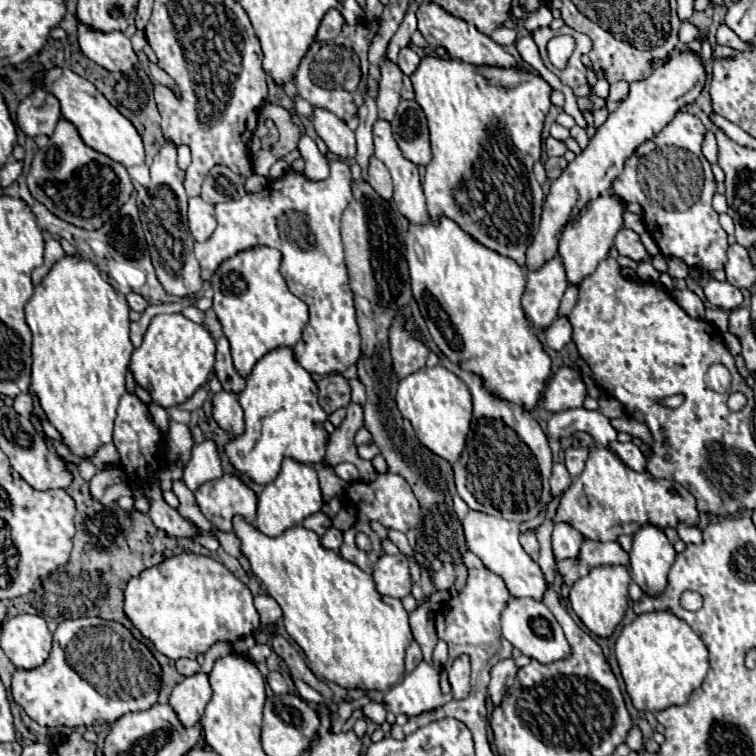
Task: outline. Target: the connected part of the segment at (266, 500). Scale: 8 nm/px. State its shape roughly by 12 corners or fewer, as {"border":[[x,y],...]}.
{"border":[[285,458],[255,526],[279,536],[319,512],[317,472]]}

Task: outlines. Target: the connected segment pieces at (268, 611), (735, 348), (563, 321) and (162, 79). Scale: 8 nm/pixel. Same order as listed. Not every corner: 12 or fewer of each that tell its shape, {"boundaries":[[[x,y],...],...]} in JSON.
{"boundaries":[[[257,594],[255,608],[261,624],[281,618],[279,604],[265,594]],[[731,332],[723,334],[727,350],[741,354],[741,340]],[[557,316],[545,330],[547,346],[561,350],[571,342],[571,322]],[[149,62],[151,76],[168,86],[176,96],[179,92],[170,76]]]}

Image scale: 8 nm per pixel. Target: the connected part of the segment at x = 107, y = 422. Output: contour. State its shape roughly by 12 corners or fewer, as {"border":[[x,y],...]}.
{"border":[[65,256],[25,306],[31,390],[71,454],[113,440],[129,306]]}

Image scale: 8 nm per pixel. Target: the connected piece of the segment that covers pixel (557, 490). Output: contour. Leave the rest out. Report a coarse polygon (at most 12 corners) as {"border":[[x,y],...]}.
{"border":[[561,462],[553,464],[551,492],[559,496],[571,486],[569,470]]}

